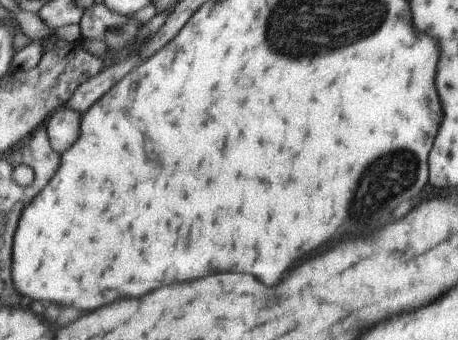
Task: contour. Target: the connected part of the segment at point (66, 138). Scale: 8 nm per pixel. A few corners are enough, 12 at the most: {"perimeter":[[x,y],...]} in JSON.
{"perimeter":[[63,107],[45,122],[57,154],[75,144],[81,112]]}

